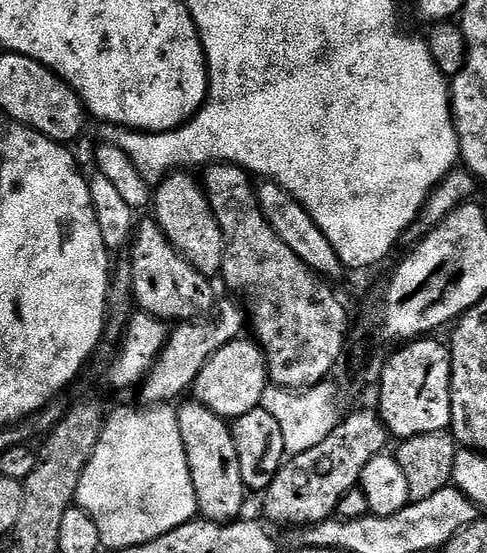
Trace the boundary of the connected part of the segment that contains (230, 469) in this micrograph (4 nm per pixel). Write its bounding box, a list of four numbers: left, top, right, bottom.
[176,399,246,524]

